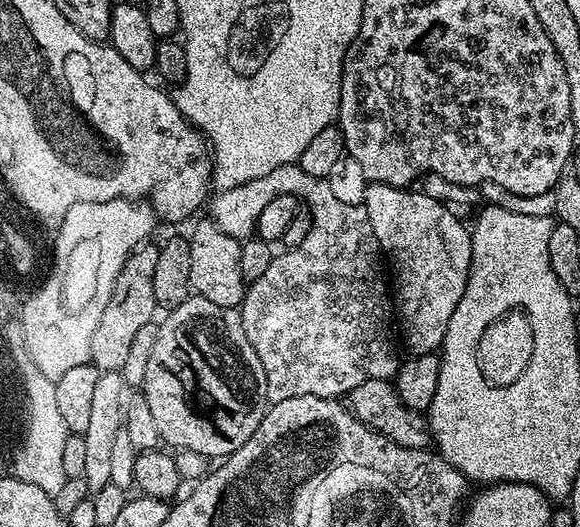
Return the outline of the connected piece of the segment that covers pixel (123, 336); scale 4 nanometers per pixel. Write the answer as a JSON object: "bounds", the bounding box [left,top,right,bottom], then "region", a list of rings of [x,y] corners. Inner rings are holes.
{"bounds":[90,242,159,374],"region":[[[144,242],[129,254],[125,266],[121,266],[121,274],[117,274],[117,282],[113,282],[113,294],[109,294],[109,303],[101,314],[101,322],[97,322],[97,330],[93,330],[93,346],[91,347],[90,363],[94,364],[103,374],[122,373],[125,361],[129,355],[133,343],[133,337],[137,335],[141,326],[152,323],[156,319],[157,305],[153,298],[153,270],[157,266],[157,254],[159,244]]]}

